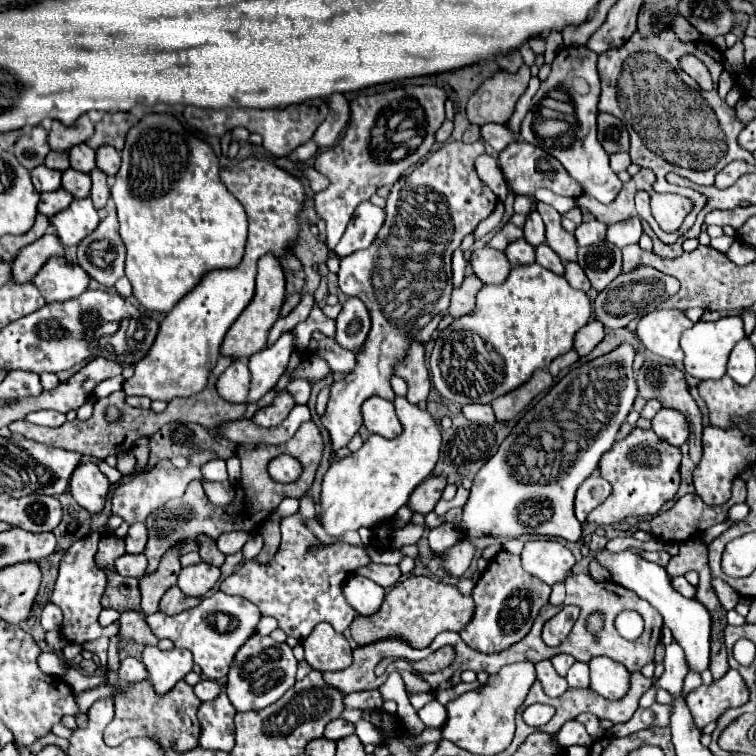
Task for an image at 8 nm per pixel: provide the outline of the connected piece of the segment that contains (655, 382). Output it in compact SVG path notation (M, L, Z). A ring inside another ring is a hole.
M646 360L642 364L642 368L636 372L636 384L638 384L638 396L642 396L644 400L658 400L664 408L674 408L674 410L680 410L688 424L690 424L690 438L688 438L688 444L690 444L690 458L692 462L700 462L702 458L702 414L700 414L700 408L696 406L694 398L690 396L688 392L688 384L684 380L684 374L674 368L672 364L664 364L664 362L654 362L654 360Z

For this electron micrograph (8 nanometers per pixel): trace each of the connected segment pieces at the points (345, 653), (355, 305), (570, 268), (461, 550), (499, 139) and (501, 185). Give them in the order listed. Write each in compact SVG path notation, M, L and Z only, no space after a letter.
M318 624L310 636L302 642L306 650L306 662L320 672L344 670L352 664L352 648L348 640L338 634L330 624Z
M348 298L342 306L342 312L336 318L336 342L346 348L354 350L362 346L370 332L370 314L368 308L358 298Z
M568 262L566 264L566 274L564 274L564 278L570 282L570 286L572 288L576 288L576 290L582 290L582 292L588 292L592 286L590 286L590 280L586 278L586 274L584 274L584 270L576 264L576 262Z
M460 540L458 544L454 544L452 548L448 548L444 554L442 554L442 560L444 560L444 566L446 570L460 578L466 568L470 566L472 562L472 556L474 556L474 546L468 542L468 540Z
M484 124L480 128L480 134L496 152L502 152L508 144L518 142L520 138L516 132L512 132L508 126L502 126L502 124Z
M482 154L474 160L474 168L478 172L478 178L498 196L500 202L506 200L506 194L508 194L508 186L504 182L504 176L502 176L502 170L498 168L498 162L494 156L488 156L488 154Z

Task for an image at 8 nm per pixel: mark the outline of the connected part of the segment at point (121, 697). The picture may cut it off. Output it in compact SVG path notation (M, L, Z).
M144 680L140 684L128 684L120 694L114 696L116 712L114 720L104 730L104 742L106 746L120 746L128 738L138 736L154 736L162 748L174 748L176 752L186 752L198 746L200 738L200 722L198 722L198 708L202 700L194 696L192 686L188 686L184 680L180 680L172 692L160 696L152 690L150 682Z

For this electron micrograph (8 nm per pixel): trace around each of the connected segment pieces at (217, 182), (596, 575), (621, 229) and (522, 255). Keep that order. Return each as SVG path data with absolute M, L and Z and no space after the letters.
M146 114L130 128L112 198L126 246L126 276L146 310L170 312L206 272L234 268L244 256L246 212L222 184L218 156L170 114Z
M590 560L588 574L590 574L594 580L598 580L598 582L606 582L606 580L610 580L610 574L608 574L596 560Z
M614 224L608 230L606 240L616 244L618 248L624 248L628 244L636 244L642 236L642 224Z
M516 240L506 248L506 256L512 266L520 264L532 264L534 262L534 246L530 246L526 240Z

